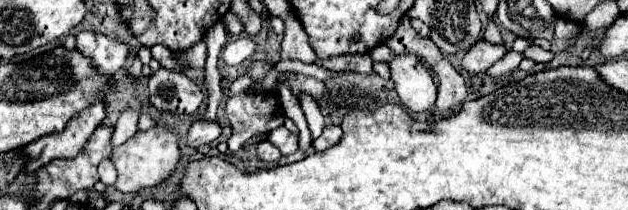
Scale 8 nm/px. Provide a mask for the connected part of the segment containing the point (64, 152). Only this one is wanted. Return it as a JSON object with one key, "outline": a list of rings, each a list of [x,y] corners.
{"outline":[[[95,102],[87,110],[81,110],[71,118],[67,130],[63,134],[47,134],[47,138],[39,138],[37,142],[27,144],[25,152],[29,154],[27,170],[37,170],[53,158],[75,158],[81,146],[87,142],[91,132],[107,118],[105,102]]]}

